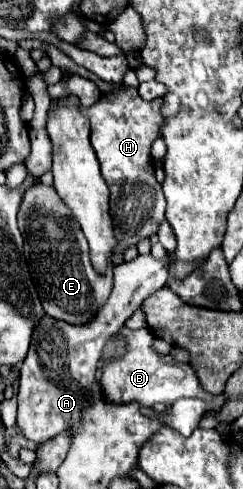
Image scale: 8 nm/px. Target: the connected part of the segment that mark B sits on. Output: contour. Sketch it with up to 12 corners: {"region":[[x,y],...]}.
{"region":[[149,329],[127,339],[123,359],[103,369],[113,403],[211,401],[187,363],[151,349]]}

